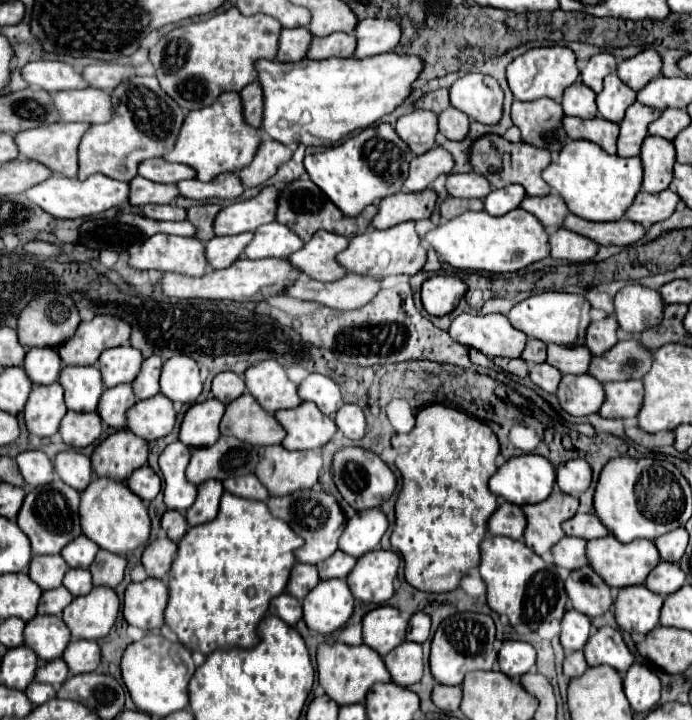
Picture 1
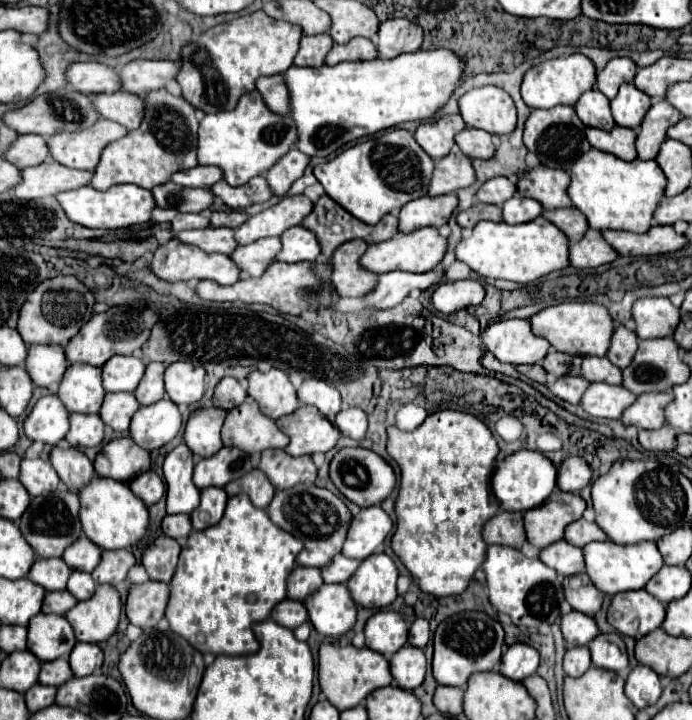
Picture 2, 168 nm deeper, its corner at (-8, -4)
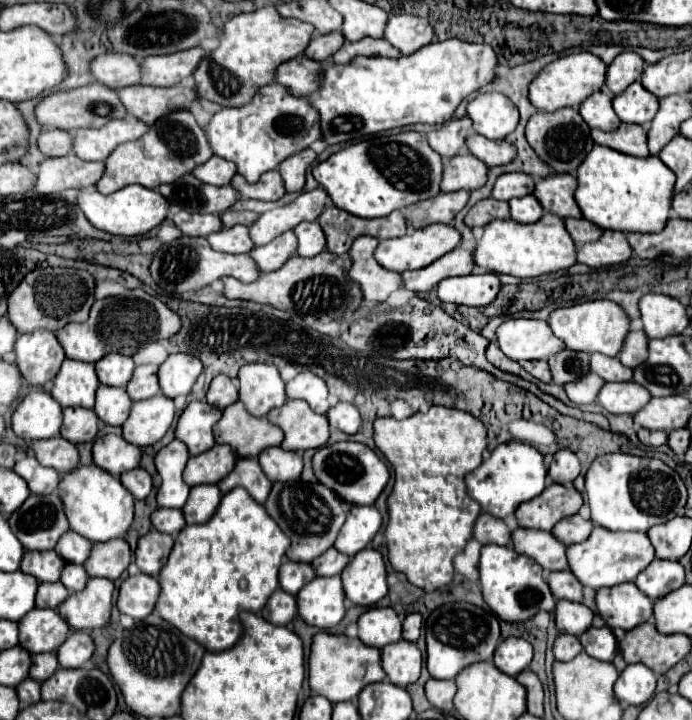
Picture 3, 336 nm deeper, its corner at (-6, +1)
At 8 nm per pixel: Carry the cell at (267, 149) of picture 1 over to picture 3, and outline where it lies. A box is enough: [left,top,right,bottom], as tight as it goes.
[279,148,315,192]

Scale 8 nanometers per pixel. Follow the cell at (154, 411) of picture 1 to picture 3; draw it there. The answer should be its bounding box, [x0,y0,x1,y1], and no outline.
[123,394,173,446]

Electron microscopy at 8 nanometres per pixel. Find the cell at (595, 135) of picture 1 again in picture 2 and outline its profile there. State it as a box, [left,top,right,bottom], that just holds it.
[587,125,637,161]

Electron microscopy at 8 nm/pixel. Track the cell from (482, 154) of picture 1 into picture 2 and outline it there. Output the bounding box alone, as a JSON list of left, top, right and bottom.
[517,165,573,211]

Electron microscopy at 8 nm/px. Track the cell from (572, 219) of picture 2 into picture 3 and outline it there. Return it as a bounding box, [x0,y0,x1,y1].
[565,218,601,248]

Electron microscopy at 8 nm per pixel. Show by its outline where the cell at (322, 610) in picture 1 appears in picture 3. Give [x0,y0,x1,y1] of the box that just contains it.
[297,576,347,628]

